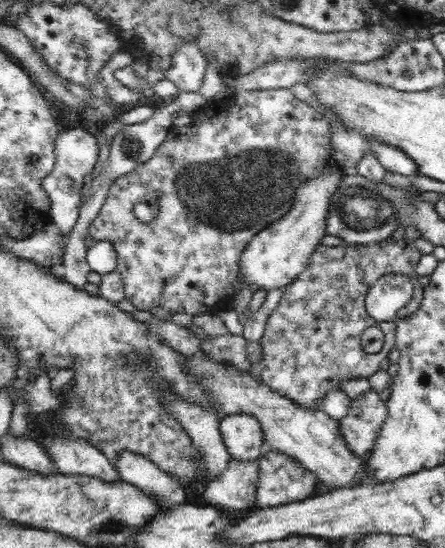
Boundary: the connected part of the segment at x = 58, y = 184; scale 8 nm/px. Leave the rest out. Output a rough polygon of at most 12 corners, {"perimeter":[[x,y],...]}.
{"perimeter":[[69,129],[57,140],[57,164],[43,181],[51,220],[69,232],[86,203],[99,137]]}

